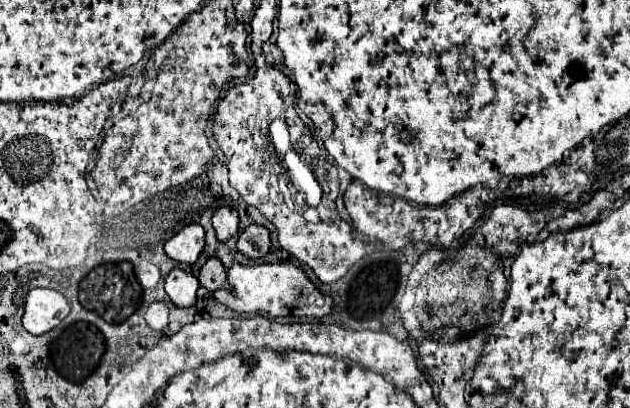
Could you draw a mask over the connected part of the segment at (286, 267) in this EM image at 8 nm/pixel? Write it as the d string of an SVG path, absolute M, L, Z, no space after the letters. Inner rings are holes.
M289 262L279 264L259 264L259 266L241 266L233 264L227 272L227 284L229 288L215 290L213 296L223 302L227 308L239 314L269 314L273 318L277 316L313 316L321 318L331 312L331 296L321 294L311 280L305 276L305 272Z

